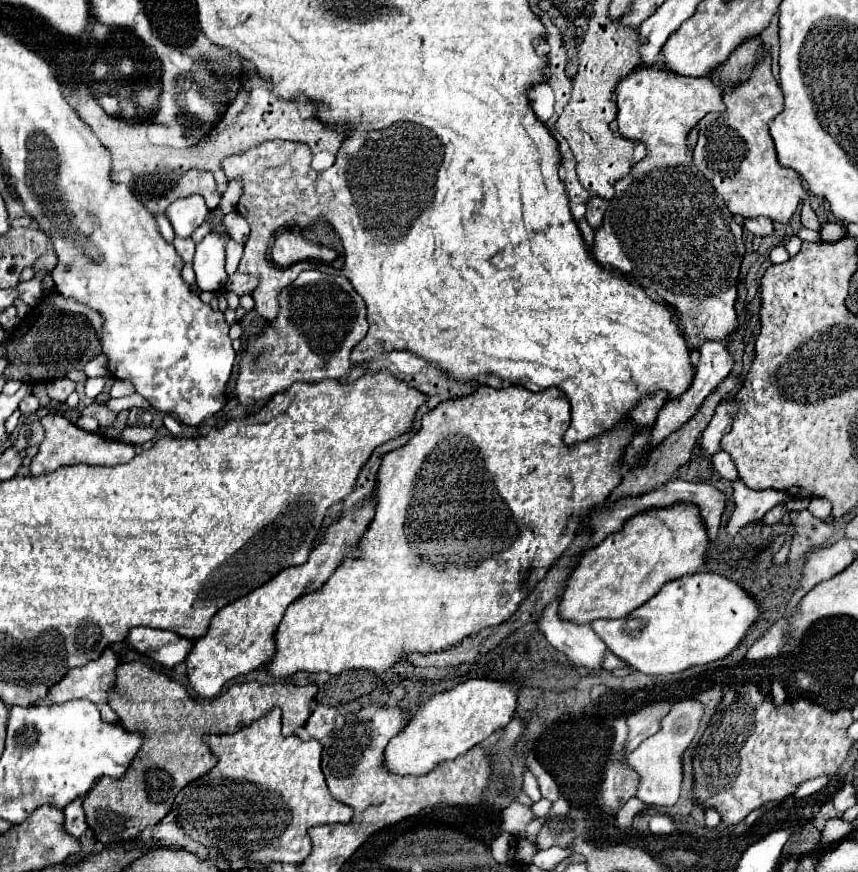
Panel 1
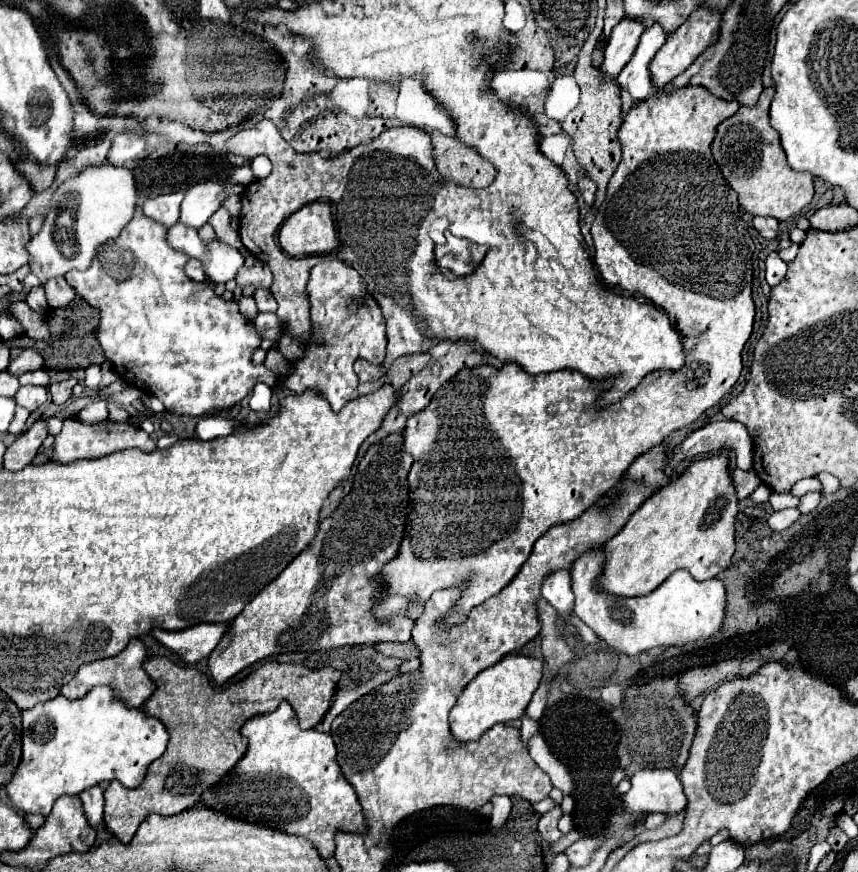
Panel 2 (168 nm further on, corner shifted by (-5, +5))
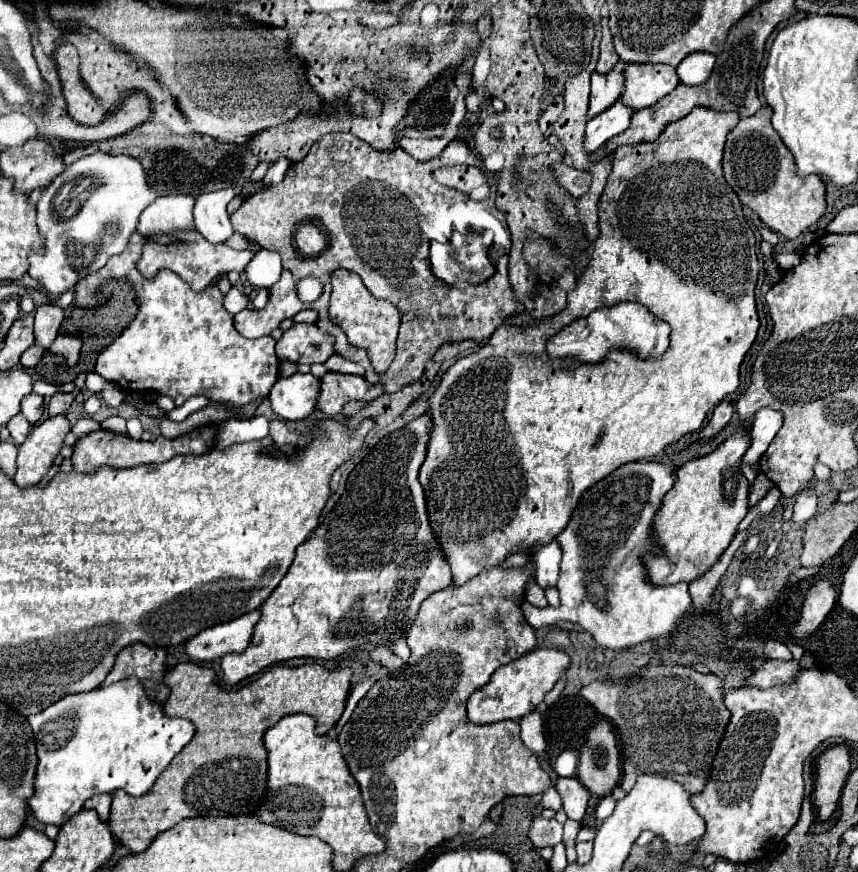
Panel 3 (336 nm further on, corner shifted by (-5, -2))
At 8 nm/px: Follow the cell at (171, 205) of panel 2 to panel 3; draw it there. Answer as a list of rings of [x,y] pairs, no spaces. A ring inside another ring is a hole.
[[[168,195],[168,197],[158,197],[148,209],[138,219],[138,233],[144,237],[152,235],[170,235],[176,231],[190,231],[194,227],[192,223],[192,207],[194,207],[194,197],[190,195]]]

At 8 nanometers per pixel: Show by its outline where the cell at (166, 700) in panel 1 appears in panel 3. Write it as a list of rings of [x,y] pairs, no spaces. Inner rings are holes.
[[[180,663],[172,671],[168,669],[164,675],[164,683],[170,687],[170,697],[162,705],[168,717],[182,717],[194,723],[196,733],[192,741],[172,759],[170,767],[156,779],[152,789],[142,797],[130,797],[124,791],[116,791],[112,795],[110,819],[108,827],[112,835],[126,845],[132,853],[140,853],[152,843],[154,835],[178,825],[186,817],[202,817],[202,815],[240,815],[252,813],[258,801],[264,795],[266,787],[266,749],[262,747],[264,731],[274,725],[282,715],[288,713],[306,713],[316,719],[316,731],[326,733],[340,719],[348,689],[350,689],[352,669],[336,669],[330,671],[322,665],[308,663],[302,667],[282,667],[276,665],[270,671],[262,673],[256,681],[246,687],[226,691],[214,681],[214,671],[200,667],[196,663]]]

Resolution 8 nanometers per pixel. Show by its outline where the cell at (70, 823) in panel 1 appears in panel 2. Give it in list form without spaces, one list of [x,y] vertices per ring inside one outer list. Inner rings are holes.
[[[100,786],[86,788],[80,794],[80,800],[84,802],[84,812],[86,812],[86,818],[90,820],[90,824],[92,826],[100,824],[102,822],[102,814],[104,814],[104,794],[102,794],[102,788]]]

